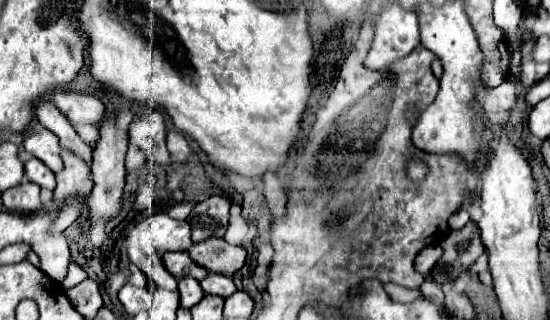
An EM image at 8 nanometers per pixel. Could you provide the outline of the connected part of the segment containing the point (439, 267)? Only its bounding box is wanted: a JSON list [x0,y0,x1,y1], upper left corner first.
[434,222,486,284]

